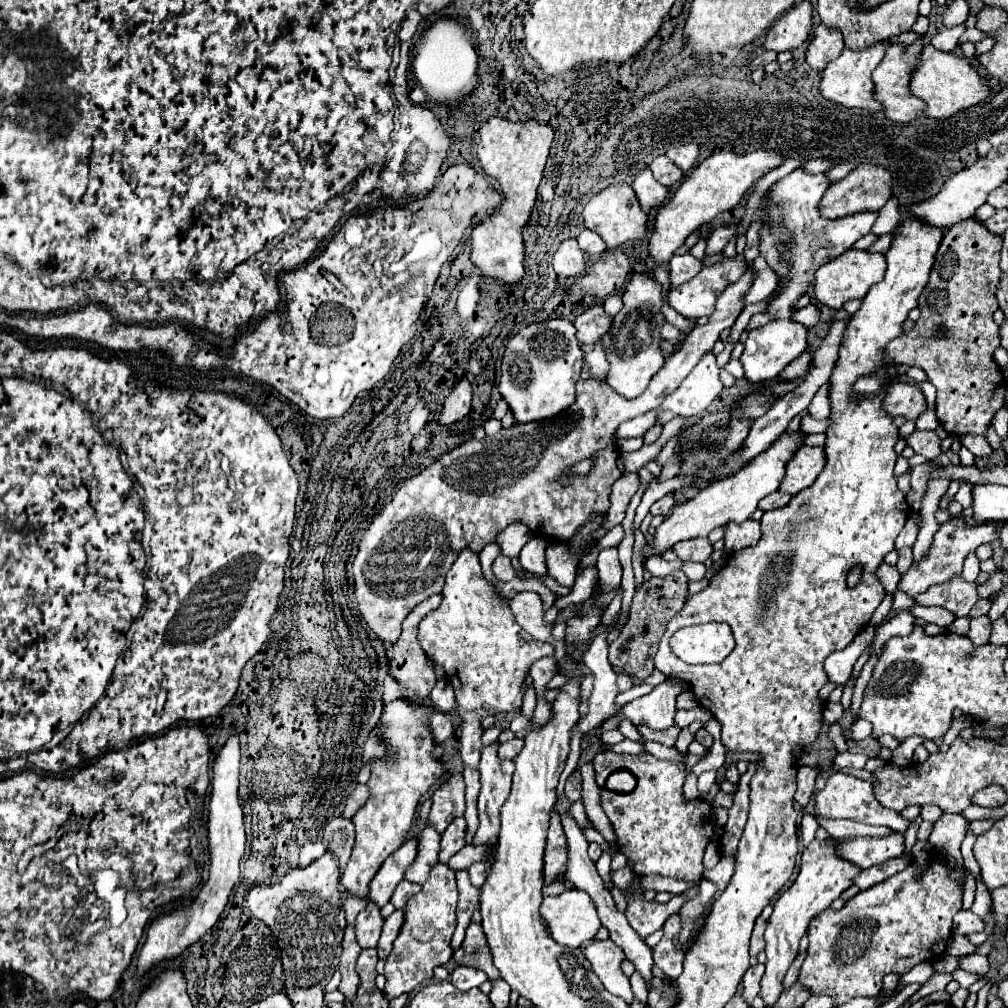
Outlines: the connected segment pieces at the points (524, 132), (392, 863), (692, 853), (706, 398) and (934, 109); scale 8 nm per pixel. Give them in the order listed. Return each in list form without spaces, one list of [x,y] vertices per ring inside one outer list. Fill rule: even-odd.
[[[489,117],[483,127],[479,129],[479,145],[477,145],[477,157],[481,161],[483,171],[497,179],[501,185],[501,193],[503,193],[503,201],[501,207],[487,219],[481,221],[475,229],[473,229],[473,251],[471,251],[471,261],[475,263],[475,267],[481,271],[483,277],[493,277],[497,281],[501,281],[503,285],[511,285],[521,281],[523,277],[523,229],[531,217],[531,211],[535,207],[535,199],[537,199],[537,187],[541,183],[543,177],[543,169],[549,157],[549,149],[553,143],[553,127],[547,123],[539,123],[535,119],[527,119],[527,121],[509,121],[505,117]]]
[[[409,839],[401,845],[401,849],[397,849],[377,871],[377,875],[373,877],[371,885],[369,885],[369,899],[377,905],[377,907],[385,907],[391,899],[393,889],[397,887],[397,883],[403,879],[405,869],[413,863],[413,857],[417,855],[417,839]]]
[[[603,751],[595,755],[593,767],[597,785],[601,789],[599,805],[613,825],[617,835],[617,849],[627,857],[633,873],[639,877],[663,875],[683,881],[699,881],[703,875],[703,851],[713,837],[717,817],[713,807],[703,799],[685,801],[685,763],[657,759],[649,753],[617,755]],[[617,769],[627,769],[635,775],[635,791],[615,793],[605,787],[605,779]]]
[[[707,353],[683,379],[679,389],[663,401],[661,409],[671,409],[675,415],[683,417],[699,415],[721,391],[723,383],[719,381],[719,367],[715,363],[715,355]]]
[[[927,45],[919,59],[921,59],[921,65],[911,77],[911,91],[919,99],[925,99],[925,103],[927,103],[925,117],[945,119],[963,109],[979,105],[991,97],[991,91],[993,91],[991,85],[965,57],[957,57],[953,53],[943,53],[943,51],[937,51],[935,47]]]

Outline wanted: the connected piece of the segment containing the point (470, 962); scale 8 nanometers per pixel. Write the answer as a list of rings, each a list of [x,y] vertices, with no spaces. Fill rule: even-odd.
[[[469,923],[467,933],[465,933],[465,941],[461,943],[461,947],[453,953],[453,959],[457,961],[457,965],[467,965],[467,967],[475,967],[487,973],[489,979],[497,979],[497,967],[493,965],[493,957],[485,939],[485,933],[481,929],[481,923]]]

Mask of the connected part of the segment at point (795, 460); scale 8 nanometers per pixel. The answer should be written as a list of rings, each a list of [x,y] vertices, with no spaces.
[[[801,447],[795,451],[795,455],[787,461],[785,477],[779,485],[781,493],[797,495],[805,487],[809,487],[817,475],[825,467],[825,453],[823,447]]]

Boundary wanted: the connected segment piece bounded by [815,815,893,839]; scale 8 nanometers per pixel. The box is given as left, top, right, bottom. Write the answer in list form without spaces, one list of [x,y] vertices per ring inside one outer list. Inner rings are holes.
[[[815,815],[817,823],[833,837],[881,837],[885,833],[893,833],[893,829],[885,829],[885,827],[871,827],[871,825],[861,825],[861,823],[855,823],[855,821],[847,821],[847,819],[841,819],[841,821],[833,821],[833,819],[825,819],[821,815]]]

